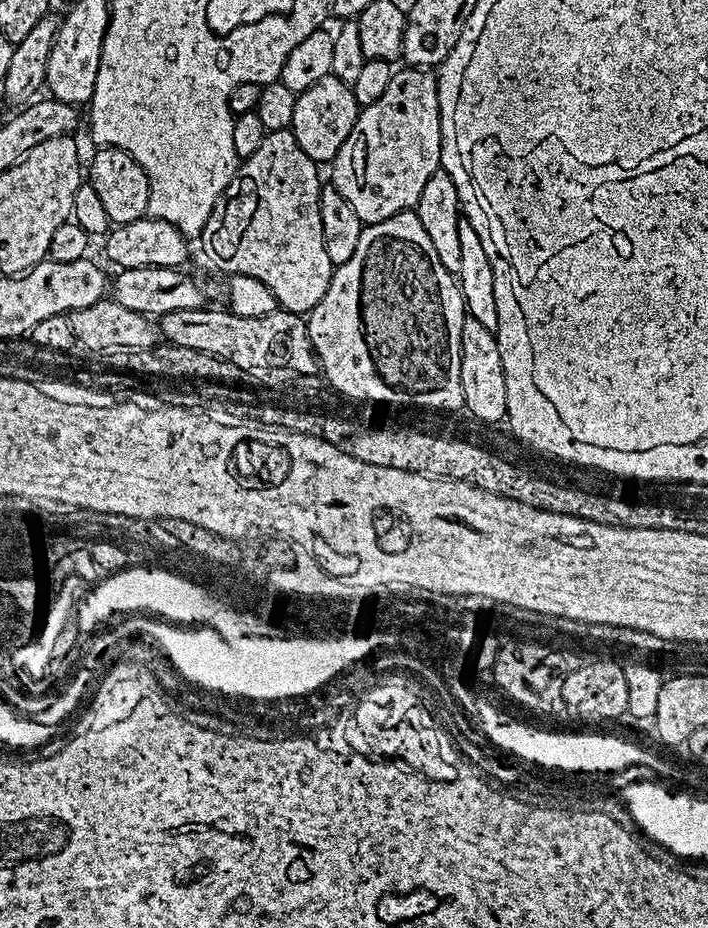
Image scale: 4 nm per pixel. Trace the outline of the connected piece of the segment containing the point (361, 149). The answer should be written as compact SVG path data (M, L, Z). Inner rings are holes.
M422 68L401 69L393 71L386 94L356 117L356 125L330 164L330 183L365 225L415 209L422 186L441 167L437 77Z

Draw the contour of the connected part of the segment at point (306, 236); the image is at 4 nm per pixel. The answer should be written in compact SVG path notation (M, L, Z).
M278 130L277 132L267 133L262 142L262 146L258 146L258 150L254 150L254 154L250 154L250 158L246 158L236 169L236 175L233 176L231 182L226 186L220 201L214 206L214 210L210 214L210 218L204 223L204 231L198 237L200 248L204 251L204 256L217 268L220 272L228 272L232 276L249 276L256 278L258 282L262 282L271 290L277 305L285 312L294 312L297 314L307 314L311 312L315 304L326 294L328 283L332 280L334 265L330 262L330 257L326 255L326 246L322 238L322 214L320 213L320 190L322 187L322 179L320 180L320 172L317 161L312 160L306 154L306 150L302 150L302 146L298 146L298 138L294 138L291 130Z

